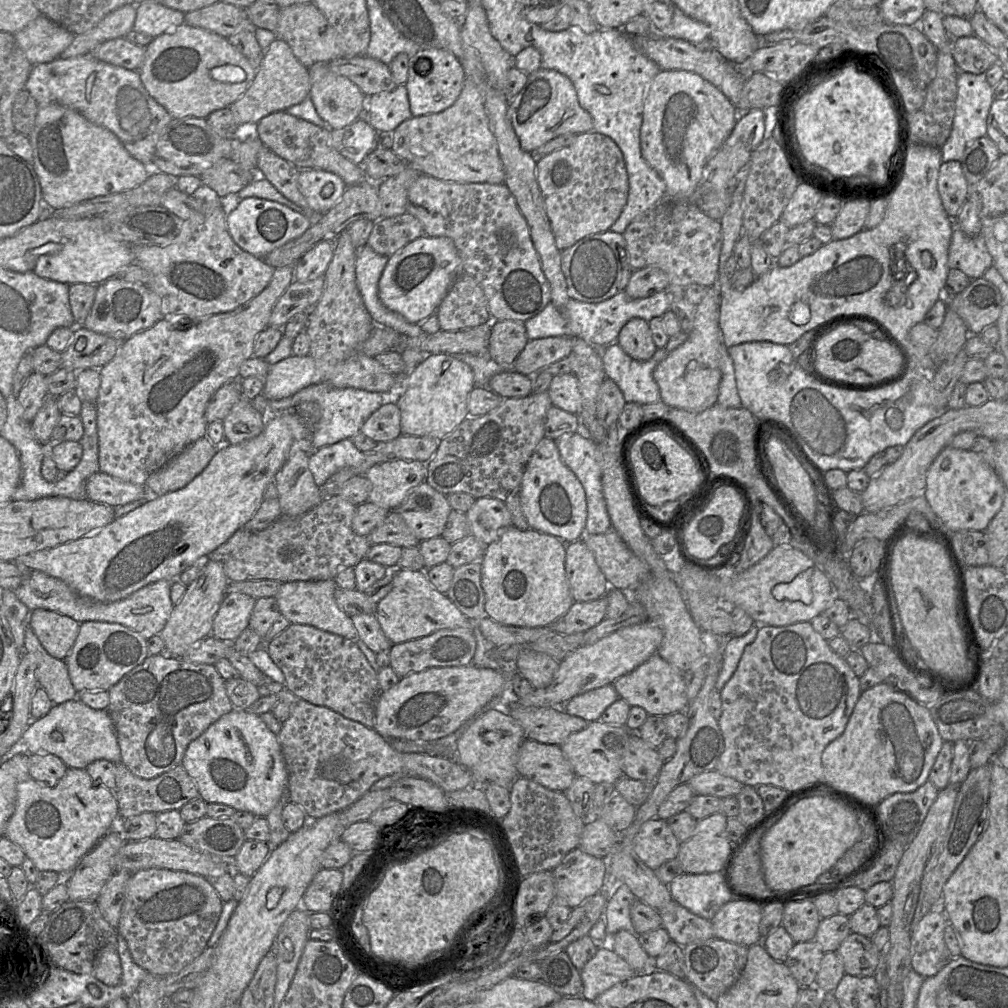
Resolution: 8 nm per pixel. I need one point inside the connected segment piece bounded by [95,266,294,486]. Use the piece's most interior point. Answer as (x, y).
(151, 403)

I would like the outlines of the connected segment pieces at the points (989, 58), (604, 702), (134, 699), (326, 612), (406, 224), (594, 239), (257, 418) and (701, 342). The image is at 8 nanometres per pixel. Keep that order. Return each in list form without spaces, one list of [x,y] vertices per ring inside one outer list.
[[[976,35],[952,41],[952,55],[959,71],[981,74],[998,62],[996,54]]]
[[[608,684],[573,697],[563,708],[570,715],[594,722],[619,698],[613,684]]]
[[[166,653],[149,655],[112,686],[108,694],[107,712],[115,727],[121,762],[135,776],[143,779],[156,778],[180,766],[188,745],[221,716],[234,709],[226,692],[225,680],[214,665],[193,663]]]
[[[334,579],[321,581],[293,581],[281,583],[274,596],[279,610],[291,624],[310,625],[317,629],[336,634],[357,642],[360,637],[353,623],[352,617],[346,614],[335,600],[338,586]]]
[[[409,213],[380,218],[374,223],[367,245],[376,253],[390,257],[409,242],[424,235],[421,222]]]
[[[611,230],[587,236],[561,251],[561,268],[571,299],[597,303],[623,291],[632,275],[623,234]]]
[[[242,397],[222,423],[226,442],[235,445],[259,435],[266,425],[266,418],[252,406],[250,400]]]
[[[714,286],[708,288],[708,293],[696,306],[694,327],[686,341],[671,351],[653,371],[653,378],[660,391],[660,401],[667,406],[699,412],[717,403],[722,378],[719,316],[720,295],[718,286]]]

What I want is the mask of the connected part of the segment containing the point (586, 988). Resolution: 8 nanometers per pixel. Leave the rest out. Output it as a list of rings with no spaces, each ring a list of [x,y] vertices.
[[[607,945],[599,947],[595,956],[580,970],[581,996],[594,1001],[609,988],[636,974],[637,972]]]

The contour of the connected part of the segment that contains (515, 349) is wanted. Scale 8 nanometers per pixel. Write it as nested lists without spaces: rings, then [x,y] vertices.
[[[492,321],[488,355],[502,366],[511,366],[528,342],[525,321]]]

